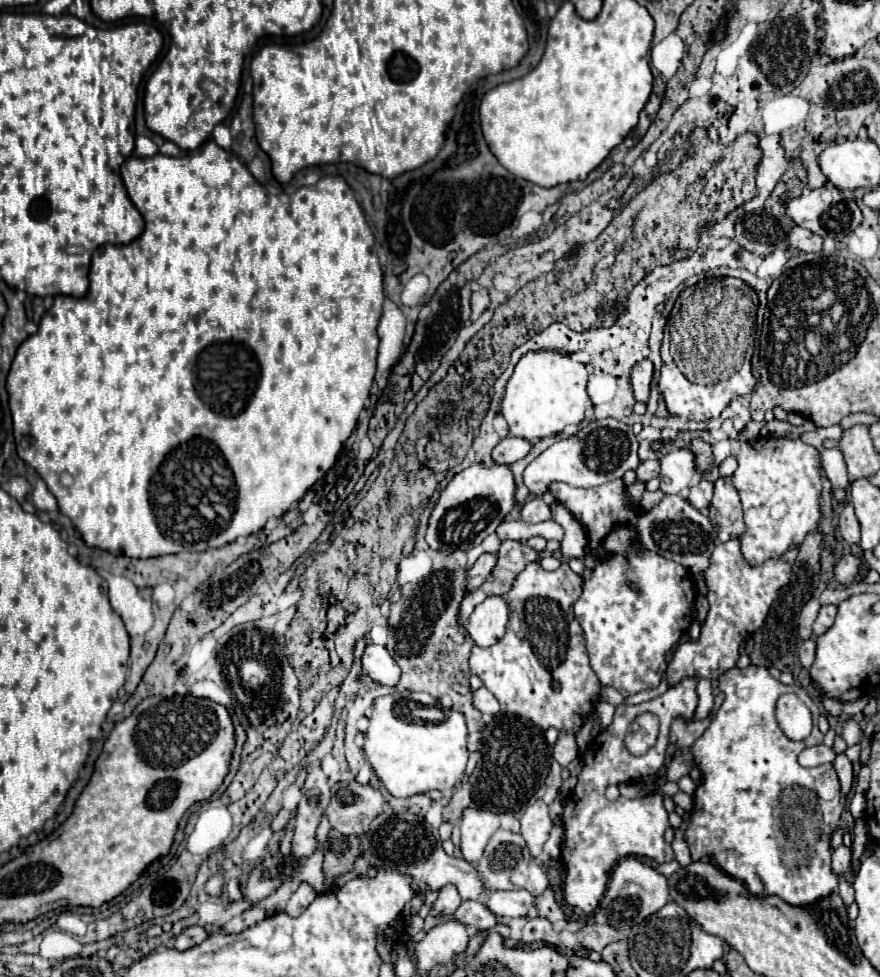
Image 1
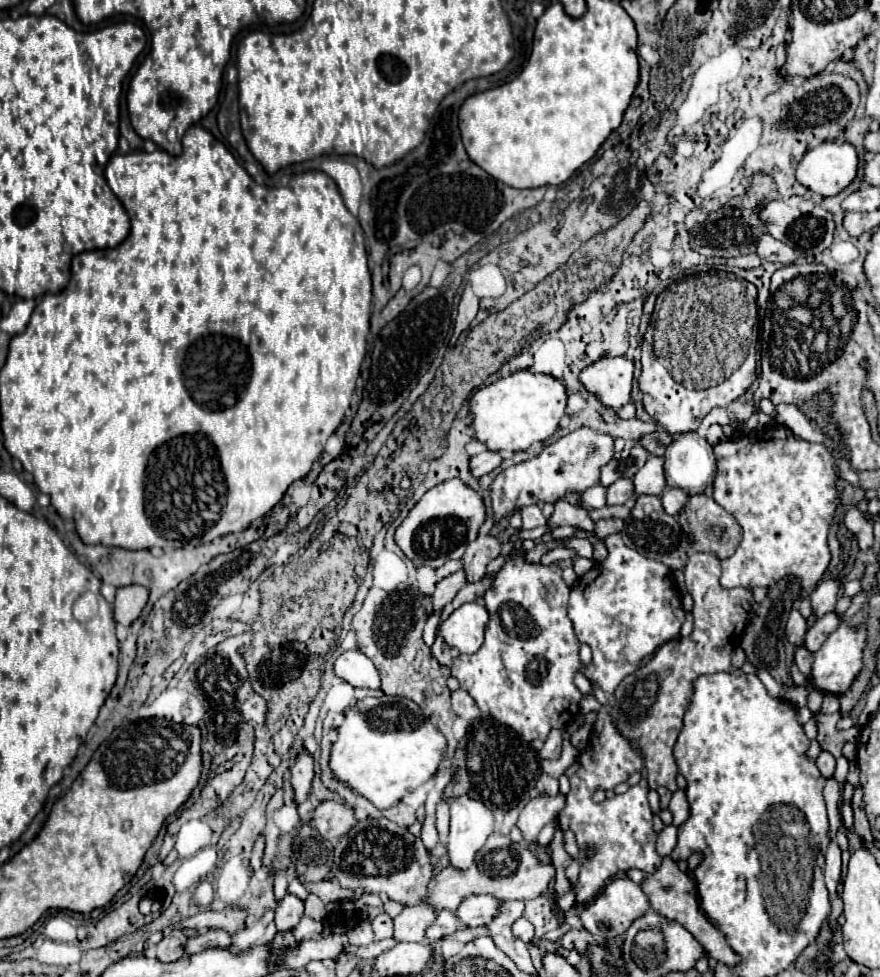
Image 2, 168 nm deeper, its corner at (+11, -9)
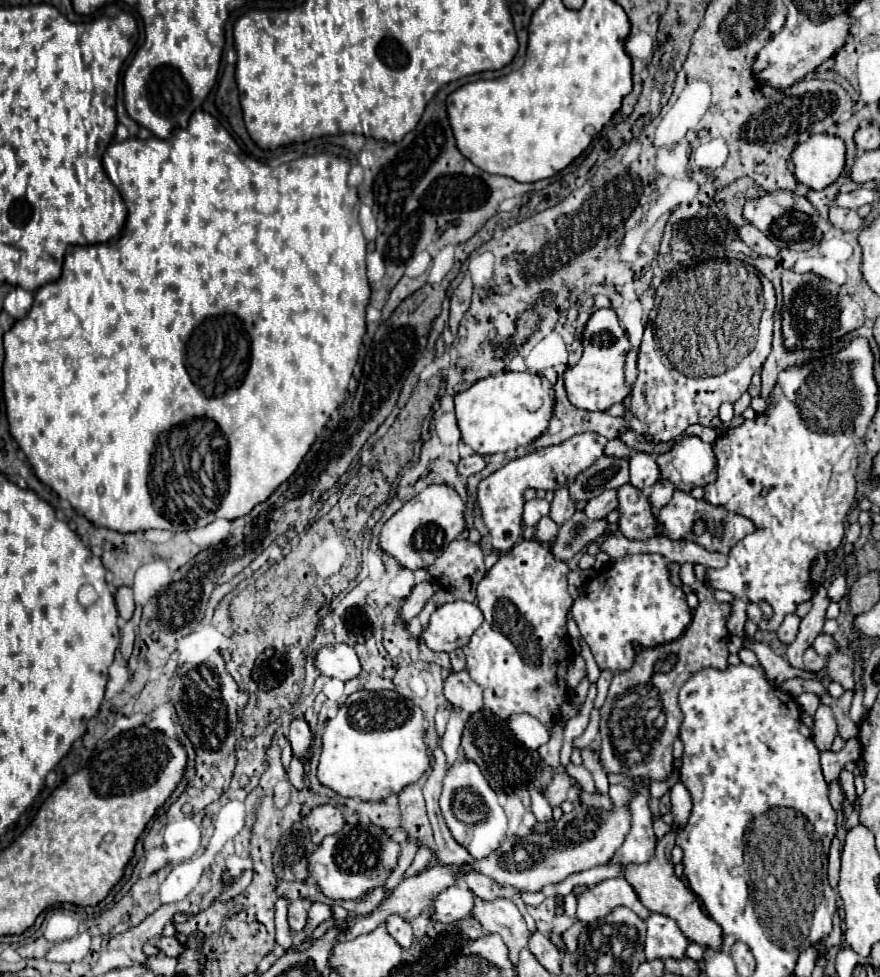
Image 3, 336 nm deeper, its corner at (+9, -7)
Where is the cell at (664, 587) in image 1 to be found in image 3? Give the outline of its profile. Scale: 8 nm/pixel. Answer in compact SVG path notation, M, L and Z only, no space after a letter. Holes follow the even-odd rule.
M656 553L624 555L594 573L572 603L572 617L598 667L614 675L632 667L632 647L656 647L674 641L692 621L686 593L672 583L670 561Z

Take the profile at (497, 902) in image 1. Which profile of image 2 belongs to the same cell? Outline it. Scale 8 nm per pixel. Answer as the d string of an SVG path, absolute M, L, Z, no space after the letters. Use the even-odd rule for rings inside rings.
M470 895L454 913L466 927L480 927L492 921L492 917L498 913L498 907L500 901L492 895Z

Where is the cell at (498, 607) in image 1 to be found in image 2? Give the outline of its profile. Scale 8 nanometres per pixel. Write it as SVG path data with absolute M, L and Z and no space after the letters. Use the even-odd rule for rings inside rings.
M470 601L458 607L448 619L444 619L436 633L460 653L476 653L484 643L484 625L488 611L480 601Z

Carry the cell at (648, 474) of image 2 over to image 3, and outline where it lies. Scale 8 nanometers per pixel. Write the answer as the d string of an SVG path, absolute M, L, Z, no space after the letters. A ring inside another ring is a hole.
M632 453L630 457L630 483L636 489L650 489L660 479L658 463L648 453Z

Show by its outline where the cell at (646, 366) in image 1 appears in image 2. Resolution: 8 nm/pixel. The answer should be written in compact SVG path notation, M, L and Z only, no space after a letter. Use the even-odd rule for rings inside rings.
M602 355L598 363L584 367L578 379L602 405L618 411L630 401L634 363L626 357Z

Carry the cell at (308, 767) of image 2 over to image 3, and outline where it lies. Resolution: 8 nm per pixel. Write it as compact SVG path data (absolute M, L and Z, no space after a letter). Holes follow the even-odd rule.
M294 719L290 723L290 743L292 743L292 753L300 761L306 759L310 743L312 743L312 733L308 729L308 723L304 719Z

